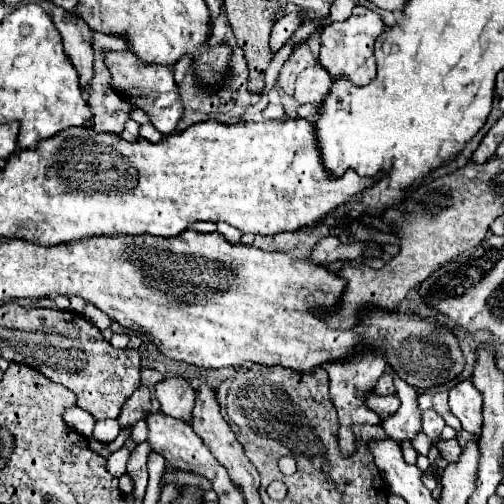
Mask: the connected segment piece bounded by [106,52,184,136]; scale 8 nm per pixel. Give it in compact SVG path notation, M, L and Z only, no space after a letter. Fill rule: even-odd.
M108 52L106 54L106 66L112 72L112 86L126 96L136 108L142 108L144 112L148 112L150 122L156 126L156 130L160 130L164 136L174 134L178 120L184 112L182 108L182 100L178 96L178 86L174 82L174 74L172 74L172 66L158 66L158 64L144 64L142 60L138 60L138 56L134 52Z

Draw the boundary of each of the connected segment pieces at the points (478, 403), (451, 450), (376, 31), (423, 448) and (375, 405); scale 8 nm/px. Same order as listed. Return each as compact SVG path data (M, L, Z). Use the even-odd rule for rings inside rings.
M464 380L450 388L450 408L454 416L462 422L462 428L474 436L482 428L482 394L474 388L472 380Z
M452 438L452 440L438 440L434 446L442 452L442 456L448 462L456 462L458 456L460 456L460 452L462 452L462 448L460 448L460 444L458 444L456 438Z
M356 6L352 16L344 22L332 22L324 26L322 42L320 42L320 56L318 62L328 70L332 78L346 78L352 84L366 86L376 76L376 60L374 60L374 42L386 30L382 18L366 6Z
M418 432L416 438L412 440L412 446L416 448L418 454L428 454L428 450L430 450L430 446L432 446L432 440L430 440L424 432Z
M368 392L366 394L366 406L370 410L374 410L384 420L400 408L400 400L398 400L396 394L394 396L378 396L376 392Z

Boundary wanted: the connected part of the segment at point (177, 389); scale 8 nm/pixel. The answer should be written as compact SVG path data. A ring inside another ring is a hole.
M176 376L176 378L166 378L166 380L158 382L156 398L158 398L164 414L190 422L192 408L196 402L196 390L184 378Z

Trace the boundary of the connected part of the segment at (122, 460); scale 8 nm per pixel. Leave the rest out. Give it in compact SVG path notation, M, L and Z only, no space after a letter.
M126 446L118 448L118 450L116 450L116 452L108 458L108 464L106 464L108 472L110 472L112 476L120 478L120 476L126 472L126 462L128 462L128 456L130 456L130 448L126 448Z

